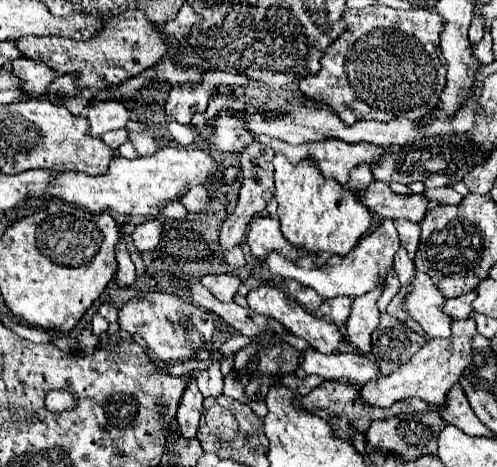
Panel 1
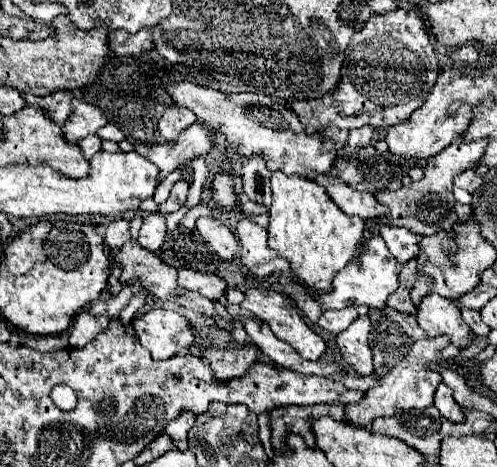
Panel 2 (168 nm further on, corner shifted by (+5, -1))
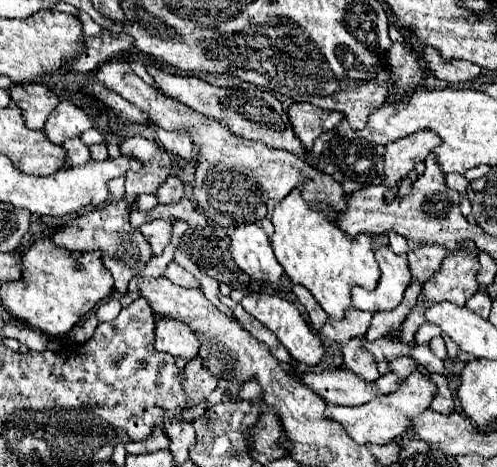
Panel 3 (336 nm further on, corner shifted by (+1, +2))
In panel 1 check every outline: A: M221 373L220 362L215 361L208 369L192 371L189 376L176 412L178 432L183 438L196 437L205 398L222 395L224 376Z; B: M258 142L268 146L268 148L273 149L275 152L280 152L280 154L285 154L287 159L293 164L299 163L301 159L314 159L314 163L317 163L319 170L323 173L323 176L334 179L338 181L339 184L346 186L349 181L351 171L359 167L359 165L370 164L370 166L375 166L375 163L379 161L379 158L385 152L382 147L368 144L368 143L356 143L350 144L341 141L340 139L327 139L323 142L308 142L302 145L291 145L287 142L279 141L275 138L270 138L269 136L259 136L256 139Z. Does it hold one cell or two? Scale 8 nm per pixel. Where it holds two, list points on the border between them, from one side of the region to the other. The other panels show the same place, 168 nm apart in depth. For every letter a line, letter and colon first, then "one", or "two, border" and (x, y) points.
A: two, border (190, 376), (195, 378), (198, 390), (205, 397)
B: one

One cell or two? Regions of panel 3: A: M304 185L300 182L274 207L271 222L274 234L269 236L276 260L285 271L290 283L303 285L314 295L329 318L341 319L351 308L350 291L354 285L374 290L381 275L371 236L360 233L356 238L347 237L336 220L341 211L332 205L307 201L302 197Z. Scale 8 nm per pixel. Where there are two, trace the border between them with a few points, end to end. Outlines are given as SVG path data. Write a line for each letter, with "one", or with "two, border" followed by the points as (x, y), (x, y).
A: one

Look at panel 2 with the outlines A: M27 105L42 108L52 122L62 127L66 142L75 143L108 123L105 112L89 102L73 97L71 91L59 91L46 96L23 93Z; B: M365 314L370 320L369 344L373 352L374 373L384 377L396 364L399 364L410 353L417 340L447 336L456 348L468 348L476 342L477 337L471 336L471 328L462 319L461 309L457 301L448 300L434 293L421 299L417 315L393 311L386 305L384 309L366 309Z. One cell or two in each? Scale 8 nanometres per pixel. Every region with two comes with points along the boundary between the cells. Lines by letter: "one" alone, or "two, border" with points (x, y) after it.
A: two, border (73, 97), (69, 102), (70, 112), (63, 126)
B: two, border (415, 315), (414, 319), (427, 337)

